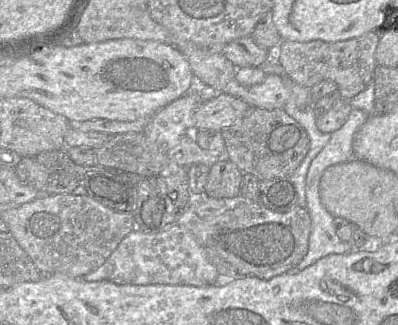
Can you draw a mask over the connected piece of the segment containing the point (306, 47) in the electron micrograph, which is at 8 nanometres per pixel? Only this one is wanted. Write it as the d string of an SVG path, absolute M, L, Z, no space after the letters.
M370 31L359 37L339 42L296 42L282 40L278 46L278 61L283 74L293 83L311 88L324 80L336 83L337 91L345 100L350 100L363 91L372 81L377 67L375 52L380 31Z

